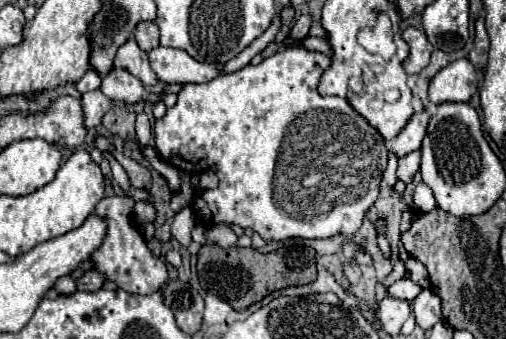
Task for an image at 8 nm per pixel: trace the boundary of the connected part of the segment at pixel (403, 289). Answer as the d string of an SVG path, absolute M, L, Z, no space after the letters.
M403 278L403 280L395 282L393 286L389 286L389 288L387 288L387 294L389 294L391 298L411 300L411 298L417 298L421 290L423 290L423 288L421 288L417 282L413 282L413 280L409 280L409 278Z

